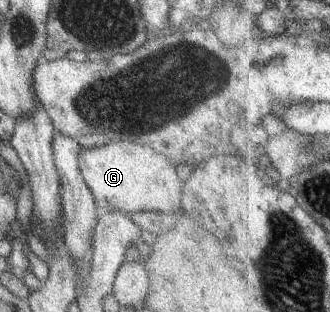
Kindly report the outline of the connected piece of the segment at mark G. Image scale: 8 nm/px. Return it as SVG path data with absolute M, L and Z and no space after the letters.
M108 140L105 145L80 148L79 173L94 200L96 212L100 215L107 211L123 214L137 211L173 213L179 209L179 193L182 179L176 169L159 153L151 151L133 141Z

